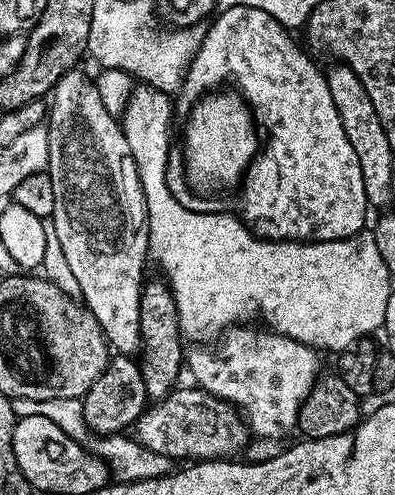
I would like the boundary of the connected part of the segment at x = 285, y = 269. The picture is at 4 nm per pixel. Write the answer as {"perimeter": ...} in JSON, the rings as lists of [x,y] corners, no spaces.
{"perimeter":[[[144,83],[136,86],[138,89],[129,97],[129,102],[125,105],[125,117],[120,118],[121,130],[125,132],[127,143],[131,147],[131,155],[137,164],[137,173],[141,177],[141,186],[145,189],[145,202],[149,212],[149,255],[148,260],[153,261],[162,269],[164,280],[175,299],[175,307],[179,315],[181,332],[186,338],[205,337],[208,333],[212,335],[220,334],[222,331],[249,319],[249,316],[258,309],[265,316],[264,324],[272,329],[274,333],[282,333],[285,337],[290,337],[296,341],[301,341],[305,345],[312,345],[318,351],[324,349],[337,349],[344,351],[350,349],[358,341],[368,338],[369,333],[369,255],[371,257],[371,237],[368,232],[356,233],[354,237],[339,239],[338,241],[266,241],[264,237],[249,230],[249,226],[241,220],[240,216],[229,213],[200,213],[197,209],[188,209],[181,201],[173,198],[173,193],[169,190],[169,185],[165,182],[165,169],[161,164],[169,157],[169,128],[173,125],[175,118],[175,105],[170,94],[159,91],[155,87]]]}

